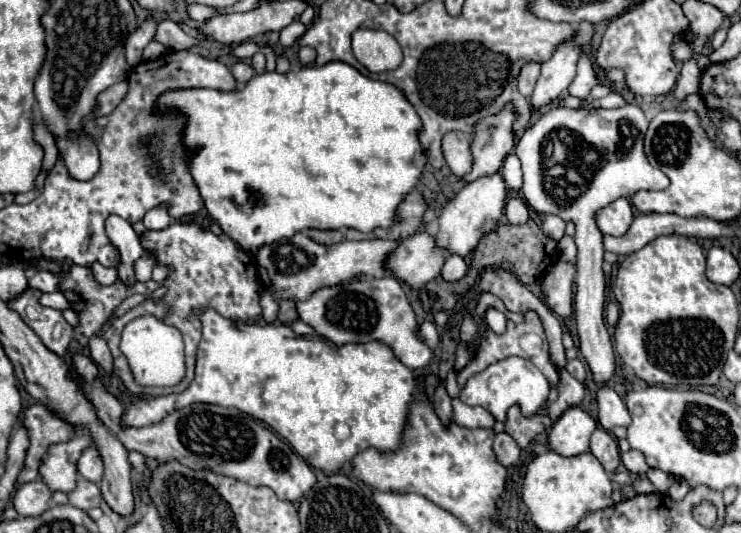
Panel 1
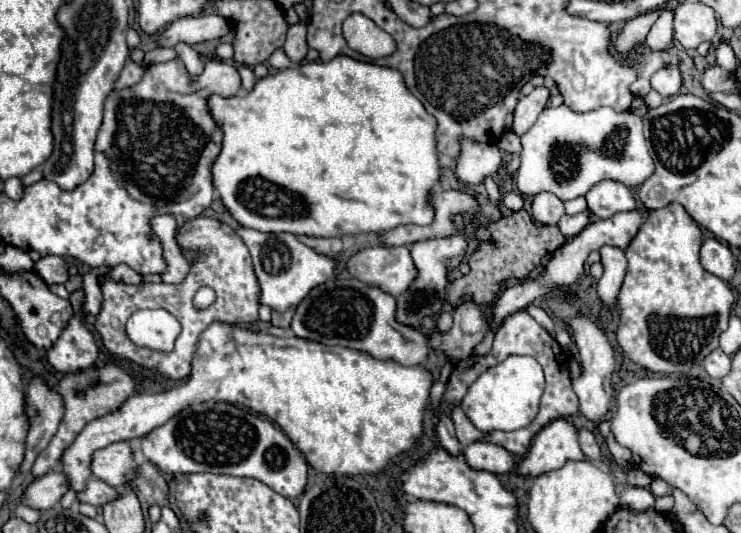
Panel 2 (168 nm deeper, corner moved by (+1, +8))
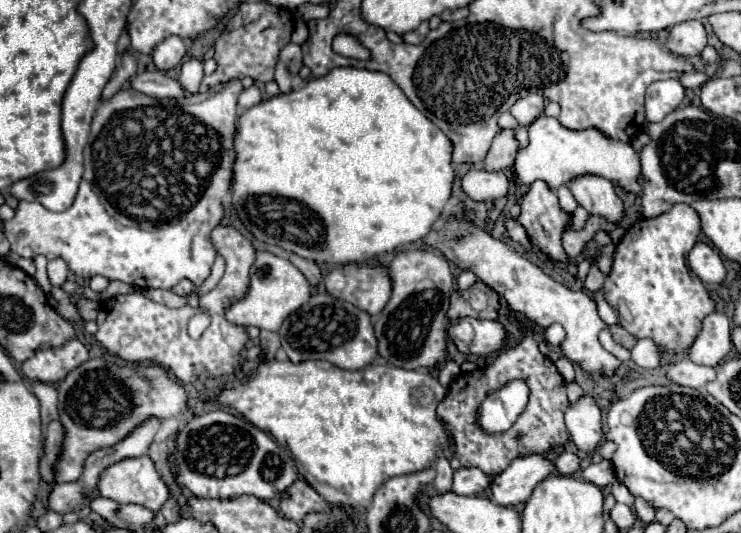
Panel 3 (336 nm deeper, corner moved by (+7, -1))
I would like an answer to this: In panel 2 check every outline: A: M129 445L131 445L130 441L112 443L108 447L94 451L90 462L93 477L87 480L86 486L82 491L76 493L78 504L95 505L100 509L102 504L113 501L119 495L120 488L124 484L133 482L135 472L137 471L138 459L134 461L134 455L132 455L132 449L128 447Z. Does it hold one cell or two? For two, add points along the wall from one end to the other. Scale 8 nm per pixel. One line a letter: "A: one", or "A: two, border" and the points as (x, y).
A: two, border (93, 477), (108, 482), (119, 489)

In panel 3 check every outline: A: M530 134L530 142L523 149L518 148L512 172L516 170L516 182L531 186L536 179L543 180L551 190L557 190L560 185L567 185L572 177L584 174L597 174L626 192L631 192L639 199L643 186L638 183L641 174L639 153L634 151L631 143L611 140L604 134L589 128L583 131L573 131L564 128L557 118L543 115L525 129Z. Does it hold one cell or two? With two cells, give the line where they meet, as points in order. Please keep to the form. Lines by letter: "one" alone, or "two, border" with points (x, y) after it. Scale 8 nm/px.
A: one

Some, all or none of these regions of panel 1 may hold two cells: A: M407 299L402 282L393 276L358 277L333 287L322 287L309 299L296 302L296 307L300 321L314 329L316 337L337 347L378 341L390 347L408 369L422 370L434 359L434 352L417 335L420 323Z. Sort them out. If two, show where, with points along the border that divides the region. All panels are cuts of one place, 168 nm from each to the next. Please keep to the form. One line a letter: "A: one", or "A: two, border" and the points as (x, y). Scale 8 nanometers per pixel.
A: one

